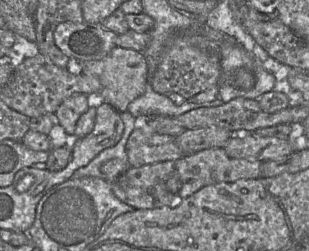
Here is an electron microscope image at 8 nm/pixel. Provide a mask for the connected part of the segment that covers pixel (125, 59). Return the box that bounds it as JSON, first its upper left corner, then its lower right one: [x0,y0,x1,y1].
[82,47,147,112]

